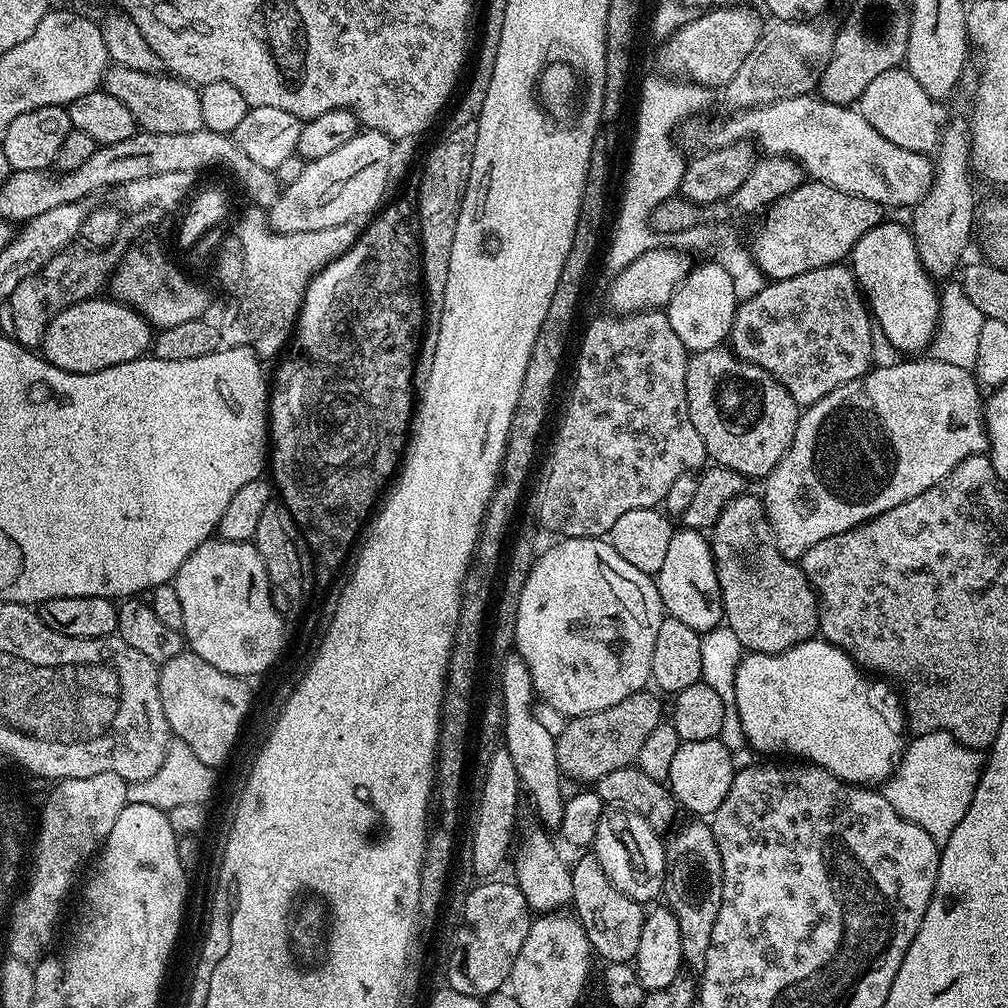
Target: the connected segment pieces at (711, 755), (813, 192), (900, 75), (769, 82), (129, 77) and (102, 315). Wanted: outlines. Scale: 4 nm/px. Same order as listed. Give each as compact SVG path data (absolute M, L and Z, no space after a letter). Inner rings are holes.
M720 739L706 742L682 742L670 765L670 774L666 784L676 803L696 818L708 818L723 804L730 790L732 777L737 770L731 765L731 750ZM705 816L705 817L704 817Z
M809 179L780 200L768 205L762 216L764 221L757 226L756 233L752 236L750 253L753 261L769 281L794 278L798 274L806 274L822 266L847 261L852 255L858 238L862 238L862 234L874 230L874 226L882 223L885 219L884 215L886 215L885 209L878 202L870 202L870 198L862 198L858 194L843 192L817 180Z
M905 67L882 71L860 95L858 111L887 141L906 150L933 153L939 145L942 119L937 101L930 98Z
M776 20L765 27L764 33L758 38L754 50L746 54L738 74L730 78L730 82L722 89L722 96L732 110L747 110L760 108L763 104L773 104L786 98L807 96L817 91L822 74L832 57L833 33L819 28L816 22L803 20Z
M117 64L104 73L102 88L114 94L114 98L118 98L118 102L122 102L122 106L134 114L137 125L143 131L154 134L190 134L204 127L200 93L187 80L171 74L128 69Z
M111 298L83 300L59 312L46 328L42 355L67 372L90 374L141 359L151 349L153 325L142 314Z

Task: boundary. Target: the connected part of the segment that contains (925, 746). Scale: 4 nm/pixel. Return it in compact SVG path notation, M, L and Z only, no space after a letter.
M927 732L925 736L916 736L907 741L904 755L896 765L896 771L884 781L882 791L886 802L894 806L899 816L926 830L930 838L943 842L950 834L954 834L954 826L958 826L958 822L966 818L966 810L970 810L974 790L980 781L981 767L982 756L977 749L960 744L948 732Z

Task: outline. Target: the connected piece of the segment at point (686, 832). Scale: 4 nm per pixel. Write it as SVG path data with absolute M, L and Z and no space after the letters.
M696 818L689 821L689 824L682 825L680 829L677 827L667 837L662 900L678 920L684 964L692 967L693 973L699 974L704 970L706 950L710 950L714 922L718 922L718 910L722 906L723 870L722 858L711 827Z

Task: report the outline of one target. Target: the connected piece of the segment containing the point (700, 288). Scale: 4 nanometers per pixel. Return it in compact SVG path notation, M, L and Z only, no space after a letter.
M715 262L697 263L688 276L674 290L666 305L668 321L674 334L689 353L719 348L731 337L738 301L734 294L733 279Z

